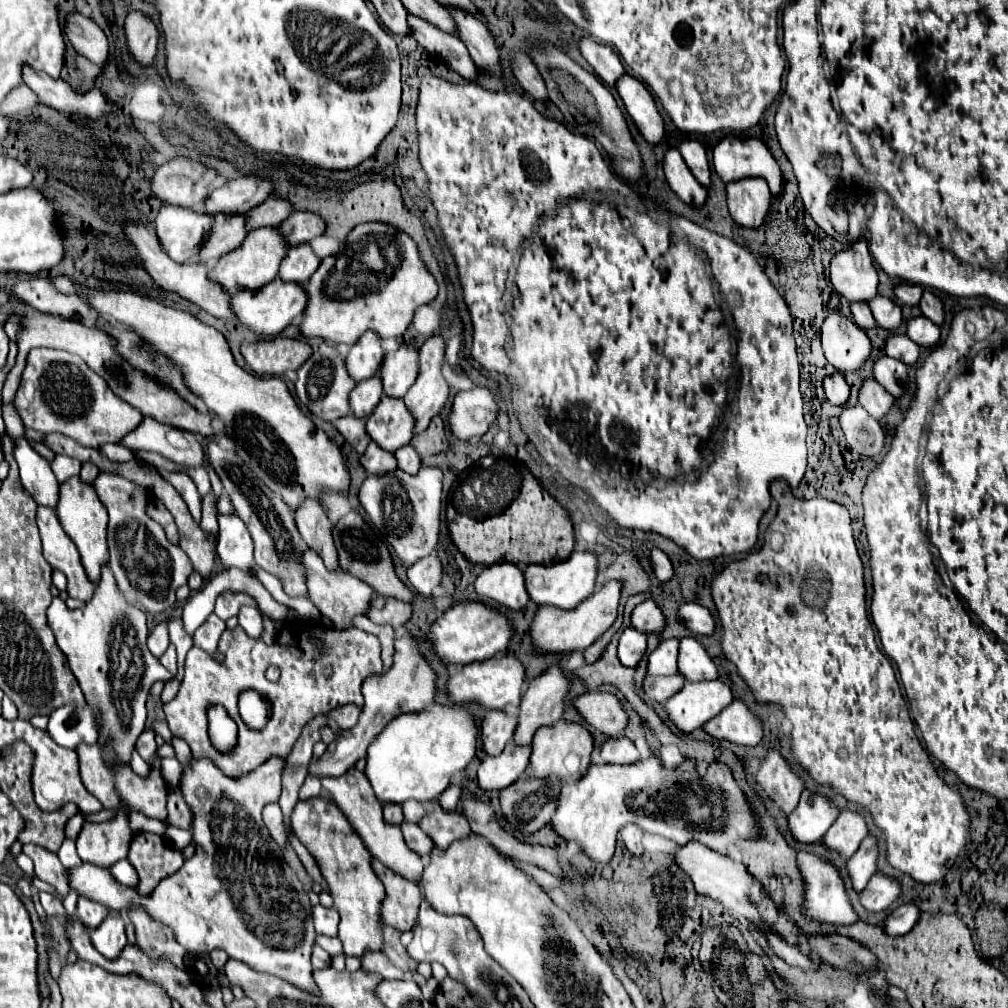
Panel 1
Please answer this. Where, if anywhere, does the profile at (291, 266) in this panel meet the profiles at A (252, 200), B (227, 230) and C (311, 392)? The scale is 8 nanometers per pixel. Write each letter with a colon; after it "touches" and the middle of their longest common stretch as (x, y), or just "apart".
A: apart
B: apart
C: apart

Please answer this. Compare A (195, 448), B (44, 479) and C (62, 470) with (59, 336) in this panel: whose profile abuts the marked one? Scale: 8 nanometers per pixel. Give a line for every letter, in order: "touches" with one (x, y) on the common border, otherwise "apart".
A: touches (168, 423)
B: touches (15, 442)
C: apart

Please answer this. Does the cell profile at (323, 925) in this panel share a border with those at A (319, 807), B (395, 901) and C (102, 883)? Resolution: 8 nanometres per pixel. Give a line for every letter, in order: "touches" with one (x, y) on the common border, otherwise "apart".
A: touches (338, 919)
B: apart
C: touches (312, 920)

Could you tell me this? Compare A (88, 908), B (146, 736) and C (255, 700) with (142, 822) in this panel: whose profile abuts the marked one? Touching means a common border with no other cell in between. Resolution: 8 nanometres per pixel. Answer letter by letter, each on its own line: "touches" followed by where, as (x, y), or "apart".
A: apart
B: apart
C: apart

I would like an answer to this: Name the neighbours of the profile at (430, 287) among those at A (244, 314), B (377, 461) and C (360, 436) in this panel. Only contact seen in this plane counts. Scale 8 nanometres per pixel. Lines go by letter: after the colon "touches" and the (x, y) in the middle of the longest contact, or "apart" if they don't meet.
A: touches (307, 298)
B: apart
C: apart

